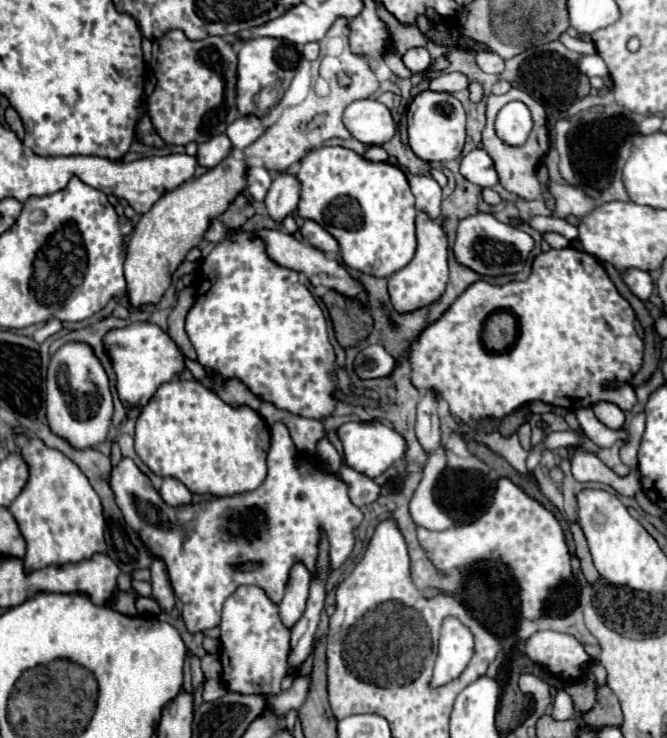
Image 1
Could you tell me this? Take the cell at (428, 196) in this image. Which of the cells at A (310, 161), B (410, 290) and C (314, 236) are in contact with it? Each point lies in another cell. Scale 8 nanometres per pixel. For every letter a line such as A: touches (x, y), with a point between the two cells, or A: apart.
A: touches (411, 192)
B: touches (429, 215)
C: apart

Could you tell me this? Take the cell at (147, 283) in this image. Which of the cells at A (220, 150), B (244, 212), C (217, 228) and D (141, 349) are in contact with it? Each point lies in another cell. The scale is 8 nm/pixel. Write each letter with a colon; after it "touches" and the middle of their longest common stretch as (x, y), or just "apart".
A: touches (220, 162)
B: touches (229, 203)
C: touches (208, 225)
D: apart

